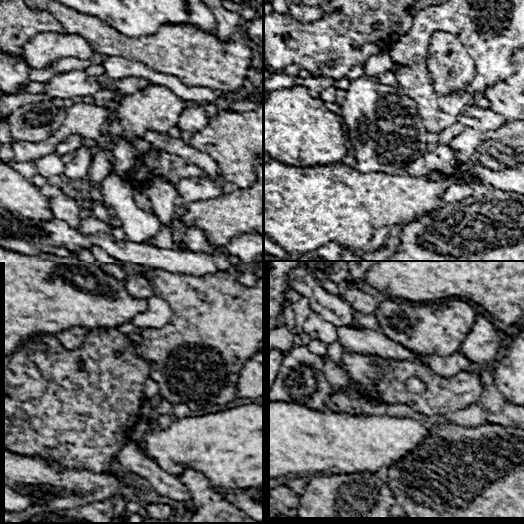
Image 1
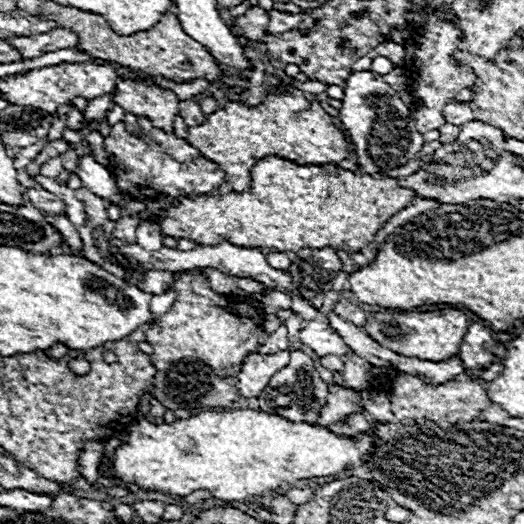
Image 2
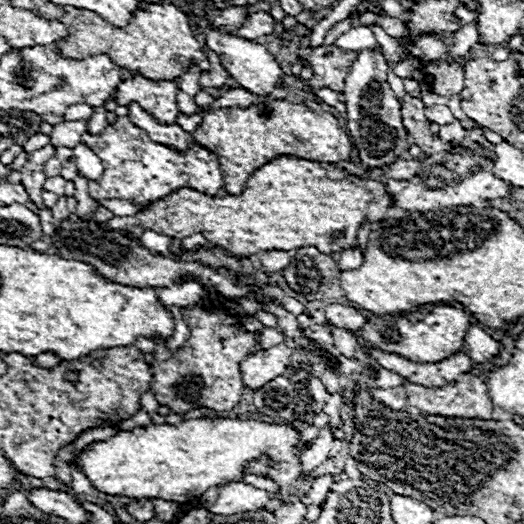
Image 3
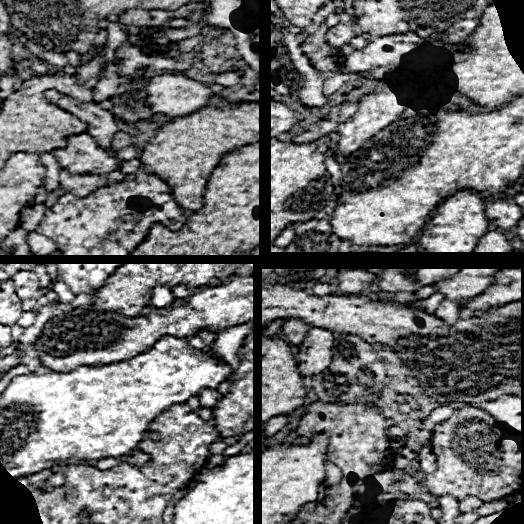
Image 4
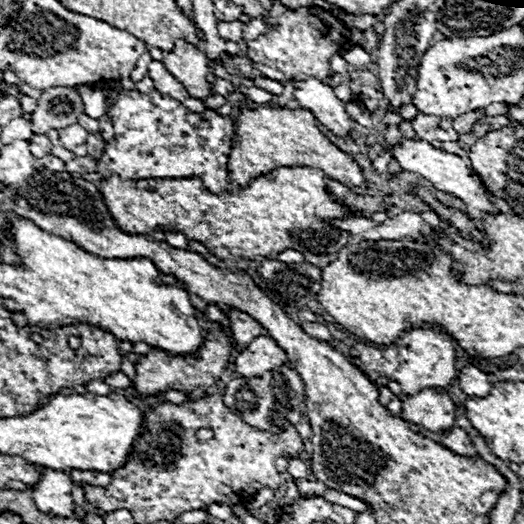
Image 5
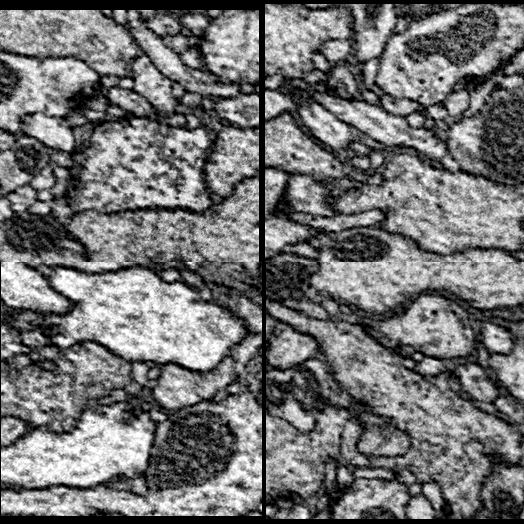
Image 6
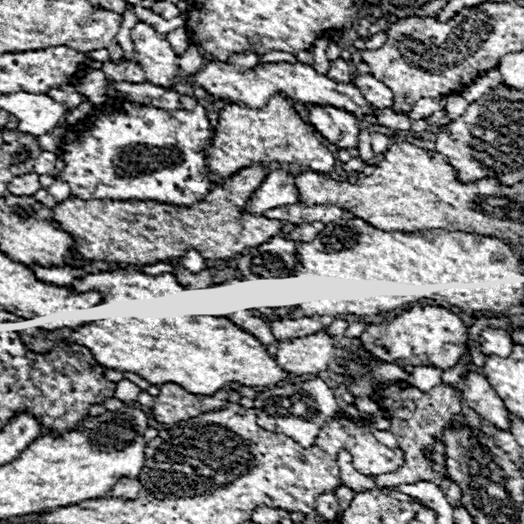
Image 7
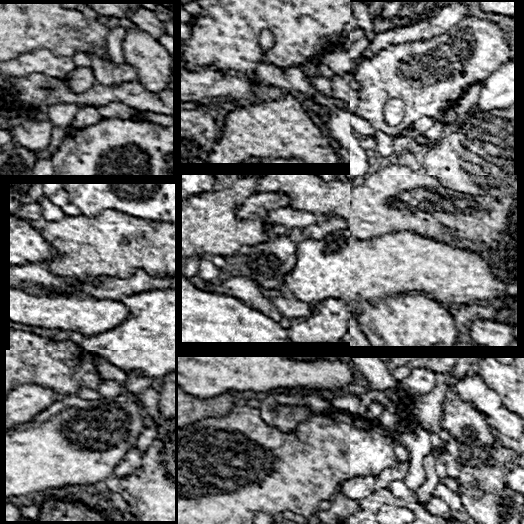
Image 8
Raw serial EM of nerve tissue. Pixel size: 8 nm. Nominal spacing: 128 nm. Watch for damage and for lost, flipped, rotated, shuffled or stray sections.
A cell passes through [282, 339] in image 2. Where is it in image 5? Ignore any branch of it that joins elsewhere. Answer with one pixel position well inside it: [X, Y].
[244, 328]

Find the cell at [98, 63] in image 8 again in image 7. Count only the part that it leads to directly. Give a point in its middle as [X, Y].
[116, 73]

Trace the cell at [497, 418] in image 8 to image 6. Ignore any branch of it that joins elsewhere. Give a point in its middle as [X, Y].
[471, 377]

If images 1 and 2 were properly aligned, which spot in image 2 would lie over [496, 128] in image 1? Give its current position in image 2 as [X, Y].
[493, 130]

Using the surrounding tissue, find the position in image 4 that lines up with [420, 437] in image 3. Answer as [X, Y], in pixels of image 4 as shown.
[483, 343]

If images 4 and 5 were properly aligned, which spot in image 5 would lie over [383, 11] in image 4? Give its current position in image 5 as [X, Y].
[501, 146]

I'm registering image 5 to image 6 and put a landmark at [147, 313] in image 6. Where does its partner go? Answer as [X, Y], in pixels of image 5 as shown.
[138, 301]

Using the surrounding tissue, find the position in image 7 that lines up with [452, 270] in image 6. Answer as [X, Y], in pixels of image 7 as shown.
[449, 272]

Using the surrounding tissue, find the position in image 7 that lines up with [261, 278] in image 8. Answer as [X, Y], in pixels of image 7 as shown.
[253, 274]

